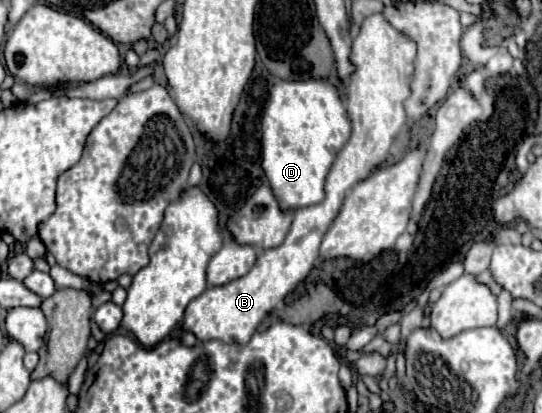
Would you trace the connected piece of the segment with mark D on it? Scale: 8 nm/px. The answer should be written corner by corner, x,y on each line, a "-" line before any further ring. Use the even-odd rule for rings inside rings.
327,79
277,81
269,90
261,118
263,169
283,209
307,207
323,201
323,183
341,147
351,135
351,121
341,95

